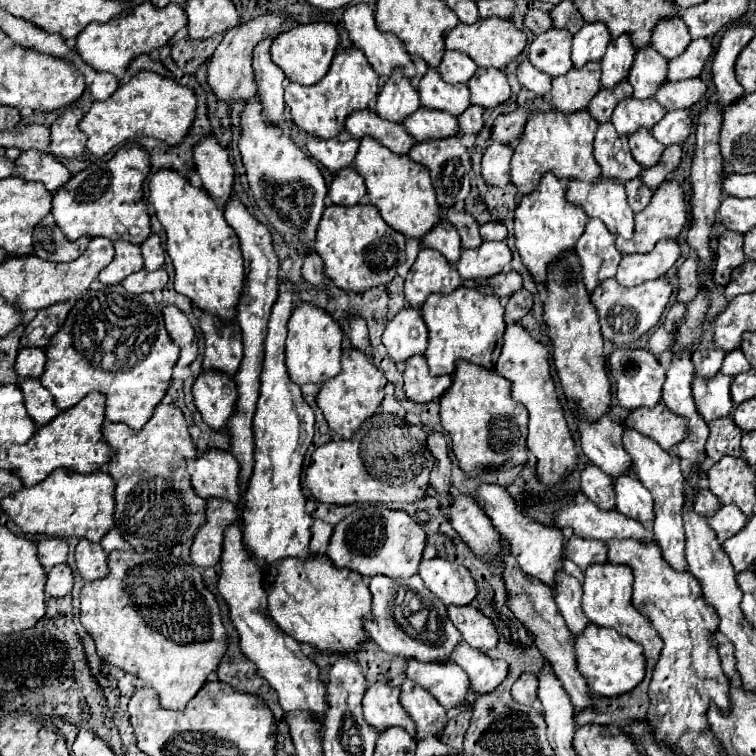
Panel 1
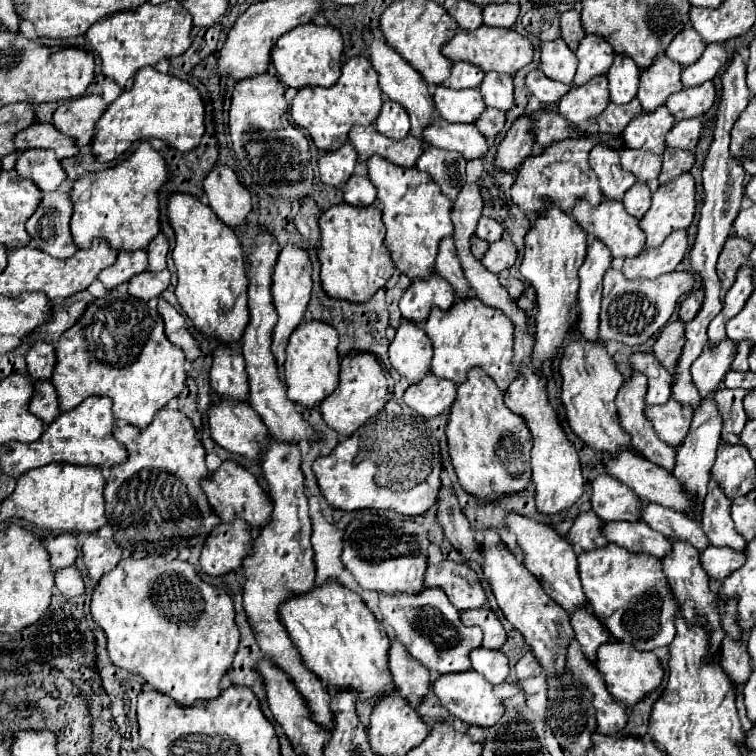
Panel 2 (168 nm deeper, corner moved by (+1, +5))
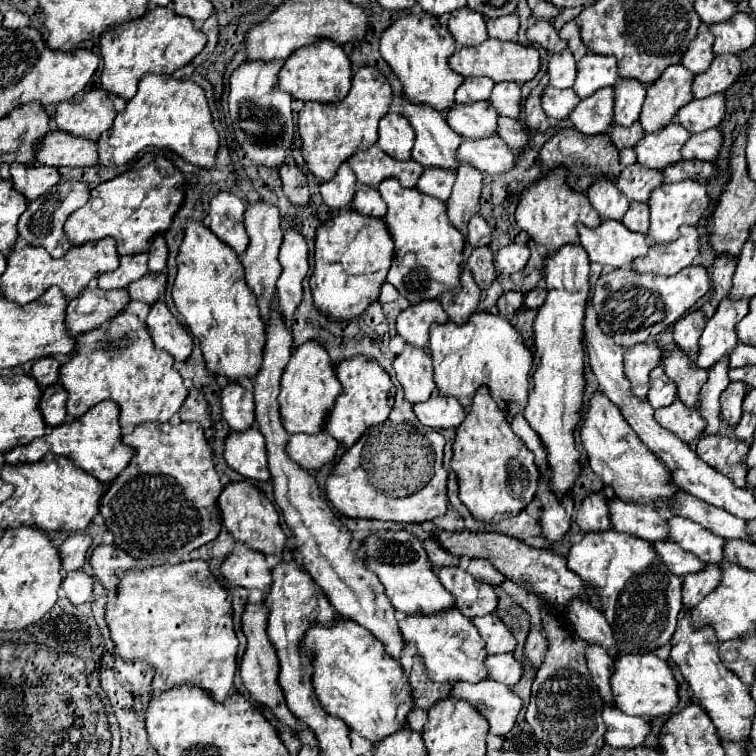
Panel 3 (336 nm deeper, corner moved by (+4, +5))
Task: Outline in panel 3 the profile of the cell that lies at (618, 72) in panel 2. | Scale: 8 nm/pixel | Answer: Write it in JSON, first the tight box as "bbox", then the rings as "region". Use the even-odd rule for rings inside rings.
{"bbox":[614,79,646,127],"region":[[[620,79],[616,85],[616,101],[614,101],[614,123],[630,127],[638,121],[642,103],[646,97],[646,87],[638,81]]]}

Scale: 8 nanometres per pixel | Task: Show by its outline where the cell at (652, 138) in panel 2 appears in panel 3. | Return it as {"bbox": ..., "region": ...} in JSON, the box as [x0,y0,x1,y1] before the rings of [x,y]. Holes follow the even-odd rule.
{"bbox":[634,123,690,171],"region":[[[670,123],[662,131],[646,133],[634,147],[638,153],[638,163],[656,171],[676,165],[684,159],[682,147],[688,141],[688,135],[690,131],[684,129],[680,123]]]}

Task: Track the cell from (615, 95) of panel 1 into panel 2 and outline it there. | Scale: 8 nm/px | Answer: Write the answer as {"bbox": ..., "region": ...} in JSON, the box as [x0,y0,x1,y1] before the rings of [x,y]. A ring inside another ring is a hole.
{"bbox":[597,99,641,135],"region":[[[631,99],[631,103],[627,103],[627,107],[619,107],[617,103],[609,103],[609,107],[605,107],[605,111],[601,115],[597,115],[597,125],[599,125],[599,133],[607,133],[607,135],[621,135],[623,127],[631,121],[631,117],[635,117],[641,111],[641,105],[637,99]]]}

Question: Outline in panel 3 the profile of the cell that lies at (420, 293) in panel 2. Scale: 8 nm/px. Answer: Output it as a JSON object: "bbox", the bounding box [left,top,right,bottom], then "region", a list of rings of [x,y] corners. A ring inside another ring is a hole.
{"bbox":[396,301,448,349],"region":[[[424,301],[410,305],[398,315],[396,331],[398,335],[414,347],[428,349],[428,329],[432,323],[446,323],[448,315],[444,313],[440,301]]]}

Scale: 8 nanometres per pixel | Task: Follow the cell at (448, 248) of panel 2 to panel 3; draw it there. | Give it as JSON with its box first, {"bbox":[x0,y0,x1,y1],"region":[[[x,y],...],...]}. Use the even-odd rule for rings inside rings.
{"bbox":[440,269,482,323],"region":[[[468,269],[462,271],[460,281],[462,281],[460,293],[444,293],[440,297],[444,311],[448,313],[450,321],[454,321],[454,323],[466,323],[470,319],[470,315],[478,311],[478,303],[480,303],[480,297],[482,297],[482,291],[474,283],[472,273]]]}

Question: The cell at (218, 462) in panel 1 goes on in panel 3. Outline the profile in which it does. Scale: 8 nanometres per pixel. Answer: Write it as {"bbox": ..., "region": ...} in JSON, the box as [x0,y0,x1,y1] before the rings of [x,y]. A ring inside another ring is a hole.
{"bbox":[218,483,286,555],"region":[[[230,483],[224,487],[220,499],[218,499],[218,507],[222,511],[222,521],[224,527],[234,535],[236,541],[244,543],[246,547],[252,547],[254,551],[260,551],[264,555],[282,555],[286,549],[286,535],[280,527],[280,517],[276,507],[264,497],[262,491],[258,491],[256,487],[252,487],[250,483]]]}

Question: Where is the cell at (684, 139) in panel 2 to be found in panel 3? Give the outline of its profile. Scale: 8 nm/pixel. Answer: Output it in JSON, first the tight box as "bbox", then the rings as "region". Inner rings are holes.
{"bbox":[682,129,722,161],"region":[[[708,129],[698,135],[690,135],[686,141],[682,155],[684,159],[700,159],[700,161],[714,161],[720,155],[722,149],[722,131],[720,129]]]}

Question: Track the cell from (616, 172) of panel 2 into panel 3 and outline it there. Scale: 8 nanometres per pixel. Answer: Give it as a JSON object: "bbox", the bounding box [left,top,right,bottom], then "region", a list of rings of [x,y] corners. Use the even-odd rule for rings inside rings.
{"bbox":[588,179,630,221],"region":[[[598,179],[588,191],[588,199],[602,219],[622,221],[624,213],[630,207],[628,199],[624,195],[620,195],[616,183],[612,183],[608,179]]]}

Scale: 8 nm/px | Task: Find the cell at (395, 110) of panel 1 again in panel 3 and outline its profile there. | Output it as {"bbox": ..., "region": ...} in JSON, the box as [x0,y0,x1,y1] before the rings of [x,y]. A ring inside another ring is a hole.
{"bbox":[378,113,414,161],"region":[[[388,113],[386,117],[380,119],[380,131],[378,131],[378,147],[398,159],[398,161],[408,161],[412,155],[412,147],[414,147],[414,129],[408,123],[406,117],[396,115],[396,113]]]}

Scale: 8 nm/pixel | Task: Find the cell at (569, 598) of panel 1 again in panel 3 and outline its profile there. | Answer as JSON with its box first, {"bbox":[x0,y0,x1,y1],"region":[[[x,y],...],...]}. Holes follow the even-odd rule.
{"bbox":[586,645,614,703],"region":[[[588,645],[586,647],[586,659],[588,659],[588,669],[592,673],[592,679],[598,685],[602,701],[604,703],[612,703],[610,677],[612,677],[614,659],[602,647],[598,647],[598,645]]]}

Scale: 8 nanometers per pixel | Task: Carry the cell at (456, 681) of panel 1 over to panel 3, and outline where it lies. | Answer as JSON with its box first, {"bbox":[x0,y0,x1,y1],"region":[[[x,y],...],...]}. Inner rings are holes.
{"bbox":[452,679,522,735],"region":[[[492,679],[480,683],[458,683],[452,689],[456,699],[470,701],[490,723],[492,735],[506,735],[522,709],[522,699],[502,683]]]}

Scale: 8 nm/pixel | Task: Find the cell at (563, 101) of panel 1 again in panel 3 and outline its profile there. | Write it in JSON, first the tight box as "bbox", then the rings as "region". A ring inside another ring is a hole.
{"bbox":[570,87,614,135],"region":[[[604,87],[592,97],[582,99],[570,113],[570,121],[584,135],[608,133],[614,123],[614,87]]]}

